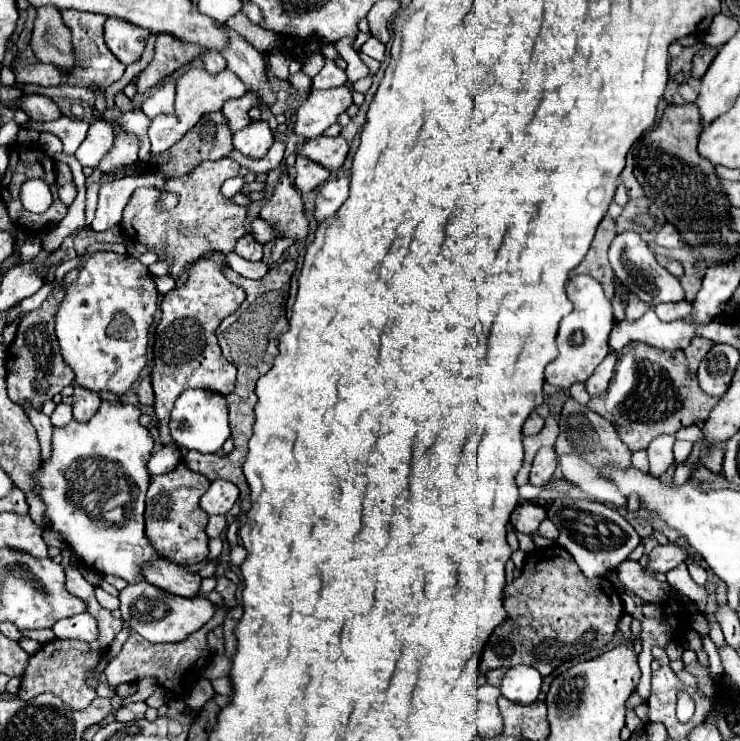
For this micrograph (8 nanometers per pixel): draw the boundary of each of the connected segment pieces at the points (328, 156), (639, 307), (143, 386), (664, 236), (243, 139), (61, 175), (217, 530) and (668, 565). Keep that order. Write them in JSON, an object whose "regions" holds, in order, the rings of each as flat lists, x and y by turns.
{"regions":[[[326,135,306,141,300,149,300,155,320,163,328,171,340,169,346,161,346,153,348,153,348,143,342,137,326,137]],[[629,291,629,303,625,310,626,320,634,321,639,319,650,309,650,306,641,301,632,291]],[[144,377,142,383,138,385,138,397,140,397,142,405,152,405,154,403,154,391,152,391,150,377]],[[666,223,662,227,662,231,656,235,656,245,662,245,662,247,686,247,686,243,682,243,682,235,678,235,678,229,676,227,670,227,670,223]],[[250,121,244,129,234,133,234,149,252,159,260,159,266,155,274,141,274,135,266,121]],[[57,163,56,170,56,184,60,200,66,206,70,206,77,195,72,172,69,166,65,163]],[[212,515,206,526,206,534,209,538,219,538,224,530,224,523,226,522,225,516]],[[674,543,658,545,650,553,650,571,646,571,646,573,648,575,668,573,668,571,672,571,674,567,678,567,686,559,688,559,688,547,674,545]]]}

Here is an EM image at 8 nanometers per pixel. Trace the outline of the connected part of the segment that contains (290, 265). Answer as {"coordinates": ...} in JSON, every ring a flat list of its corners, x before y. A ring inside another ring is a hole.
{"coordinates":[[286,259,284,263,276,265,274,269,270,269,262,279,251,280,246,279,232,271,230,267,226,267,226,277,244,289,246,299,242,303,242,307,232,313,230,317,226,317,226,321,222,321,218,325,218,345,222,349,222,355,236,365,238,375,236,375,236,387,230,395,226,395,226,403,228,403,228,411,230,411,230,429,232,429,232,439,234,439,234,451,230,455,224,457,212,457,212,455,204,455,198,451,188,451,184,457,186,467,190,467,196,473,206,475,210,481,214,479,226,479,234,483,240,490,239,500,241,502,242,512,246,514,250,508,250,489,244,475,242,475,242,463,246,459,246,443,252,435,252,423,254,423,254,405,256,405,256,381,260,375,264,375,270,367,272,361,276,357,278,351,278,337,288,329,288,319,286,319,286,297,288,297,288,289,290,289,290,277,296,269,296,261,294,259]]}

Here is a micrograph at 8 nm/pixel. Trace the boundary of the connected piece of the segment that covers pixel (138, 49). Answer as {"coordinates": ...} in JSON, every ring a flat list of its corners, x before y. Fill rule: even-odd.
{"coordinates":[[108,17,104,23,106,45,116,55,116,59,124,65,136,63,140,59,148,37,150,37,150,33,146,29,124,23,122,19]]}

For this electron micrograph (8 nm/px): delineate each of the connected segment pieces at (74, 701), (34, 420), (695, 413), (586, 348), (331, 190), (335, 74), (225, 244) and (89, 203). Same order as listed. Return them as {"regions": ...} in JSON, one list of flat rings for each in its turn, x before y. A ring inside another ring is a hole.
{"regions":[[[76,573,76,581,74,581,74,585,70,585,70,595,82,599,86,603,86,613,90,613,92,617,96,617,96,621,98,621,98,639,92,641,92,643,72,641,72,639,60,639,60,641,48,641,48,643,44,643,40,647,40,651,36,651,30,657,30,663,26,665,26,671,20,677,20,691,18,691,20,699,32,699,32,697,36,697,40,693,50,691,50,693,56,693,70,707,84,709,96,697,94,687,90,687,86,683,88,675,96,671,98,661,108,651,108,645,112,643,114,635,122,629,124,621,116,619,108,609,100,607,100,603,94,597,94,585,90,585,80,573]],[[24,403,24,409,26,409,28,417,30,417,30,423,34,425,34,429,36,429,36,433,38,433,42,461,46,463,46,459,50,459,50,437,52,437,50,417,44,415,42,411,32,411,32,405,30,405,30,403]],[[632,341,628,343,624,349,618,351,618,363,616,363,616,373,614,379,610,381,610,387,606,391,604,399,596,399,592,397,588,401,590,411,602,415,608,423,614,423,614,427,618,429,620,439,626,443,626,447,634,453,640,449,646,449,650,445,652,439,656,439,658,435,674,435,680,427,692,425,698,419,706,419,712,411,712,407,718,403,716,397,706,395,696,381,696,375,692,375,688,371,686,365,686,357,682,351,658,351,656,347,650,347,648,343,638,343]],[[590,275,572,277,566,285,566,295,574,303,574,311,560,321,560,329,556,337,560,355,546,367,544,373,546,383,564,391,570,389,572,383,584,383,600,365,600,361,610,353,608,335,614,325,612,301,606,299,602,285,596,279,590,279]],[[340,177,334,181,322,183,316,199,314,199,314,217,316,221,324,221,328,217,334,217,338,207,348,199,348,189,350,189,350,179]],[[324,57,324,67,322,71,312,79,312,89,328,89,336,85,344,85,348,81,346,73,334,65,332,59]],[[226,157,218,161,204,161,188,175,176,177,166,183,164,191,178,195,178,205,160,211,160,191,158,189,136,189,122,213,120,229,128,235,128,239,148,247,154,255,158,255,160,261,170,263,168,275,178,281,182,271,198,259,198,255,206,251,220,251,230,253,234,251,234,245,240,237,248,235,248,229,244,225,246,221,246,207,240,207,226,199,220,193,222,183,228,177,236,177,240,173,240,165]],[[92,183,88,189,86,189,86,209,84,209,84,213,86,213,86,219,84,219,84,223,86,223,86,227,92,223,92,219,94,219,94,211,96,211,96,203,98,203,98,189,100,189,100,183]]]}

